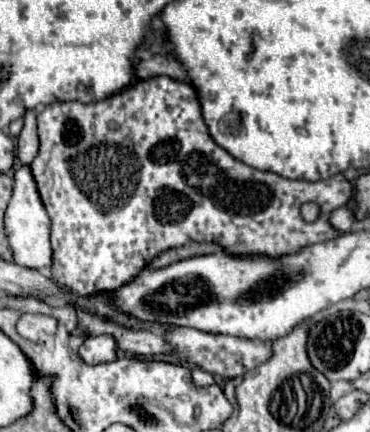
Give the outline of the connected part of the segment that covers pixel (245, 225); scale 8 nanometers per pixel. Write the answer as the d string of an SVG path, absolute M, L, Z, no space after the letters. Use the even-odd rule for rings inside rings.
M168 76L136 80L134 84L130 84L128 88L124 88L118 94L112 94L106 100L92 102L92 104L54 102L54 104L38 108L36 116L38 116L40 150L38 150L36 158L30 164L30 170L32 170L34 180L38 184L38 192L42 196L44 208L48 210L48 216L52 220L52 266L50 266L50 274L52 274L54 282L58 282L66 288L72 288L80 296L86 296L86 294L92 294L92 292L118 290L124 284L128 284L130 280L134 280L150 264L150 260L154 260L154 256L166 252L168 248L180 248L180 246L186 246L186 244L192 244L192 242L216 242L228 254L234 254L234 256L282 258L282 256L288 256L288 254L296 254L306 246L312 246L312 244L318 244L318 242L324 242L324 240L332 240L334 236L344 234L344 232L336 230L330 224L330 214L336 208L346 206L352 198L352 184L344 178L344 174L336 174L328 180L306 182L306 180L286 180L286 178L274 174L274 172L262 172L262 170L246 166L244 162L230 156L224 148L220 148L212 140L212 136L208 134L208 128L202 120L202 114L200 114L200 104L198 104L196 90L188 82L178 82L178 80L172 80ZM308 200L318 202L320 208L322 208L320 218L312 224L306 224L300 216L300 204L304 204Z

